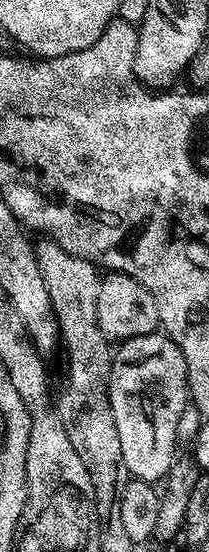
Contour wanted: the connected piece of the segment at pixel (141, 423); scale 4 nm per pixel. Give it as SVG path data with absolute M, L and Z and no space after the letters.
M164 333L126 340L112 355L110 400L112 401L112 417L116 417L116 430L120 437L120 453L124 453L127 476L152 484L165 480L169 467L176 458L174 447L179 446L176 437L176 424L180 422L180 413L184 413L184 409L188 406L186 366L178 346Z

